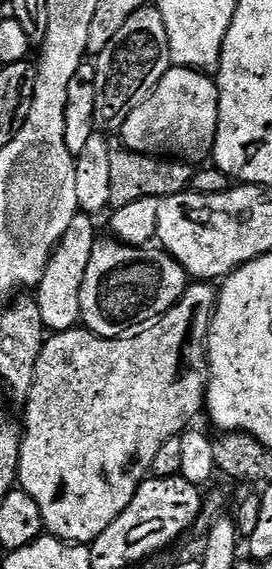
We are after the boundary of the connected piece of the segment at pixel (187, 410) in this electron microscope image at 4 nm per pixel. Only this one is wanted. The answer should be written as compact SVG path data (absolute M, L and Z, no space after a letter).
M195 282L183 293L183 297L176 302L164 316L159 317L150 326L144 327L136 336L123 336L120 340L110 340L107 336L98 336L95 332L86 332L83 326L68 328L65 332L55 332L43 345L43 353L39 359L35 387L29 393L29 399L35 409L25 420L25 432L29 437L29 456L31 452L31 469L26 469L25 476L31 479L30 487L33 495L43 508L43 519L48 533L54 534L60 540L69 540L77 544L90 545L99 539L103 533L118 518L120 514L133 502L133 498L139 493L139 488L149 473L154 469L157 454L165 442L176 439L188 427L187 424L200 411L205 408L205 401L209 393L209 380L195 369L195 356L187 349L187 343L191 340L191 327L195 324L195 315L199 308L207 308L216 303L217 292L207 282Z

